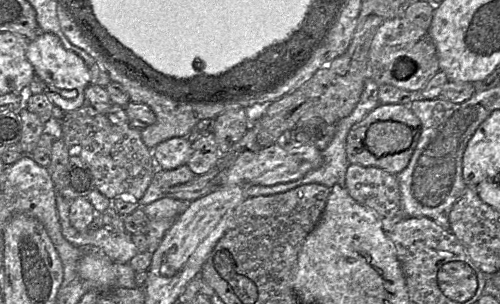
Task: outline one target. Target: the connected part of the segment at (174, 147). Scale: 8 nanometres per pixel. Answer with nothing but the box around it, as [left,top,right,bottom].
[151,138,192,170]

